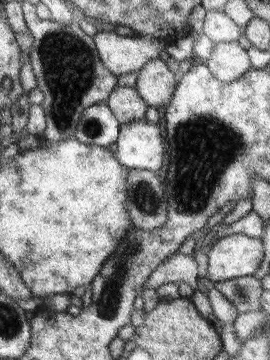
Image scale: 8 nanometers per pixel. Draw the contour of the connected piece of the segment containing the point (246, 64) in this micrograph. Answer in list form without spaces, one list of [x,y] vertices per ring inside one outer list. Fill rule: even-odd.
[[[238,42],[216,44],[211,58],[205,63],[215,78],[226,83],[237,80],[252,70],[249,55]]]

